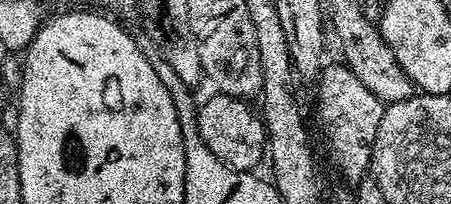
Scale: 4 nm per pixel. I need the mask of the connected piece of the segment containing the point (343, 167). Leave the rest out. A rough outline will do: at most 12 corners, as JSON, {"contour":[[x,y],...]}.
{"contour":[[345,64],[321,67],[318,130],[351,184],[384,104]]}

